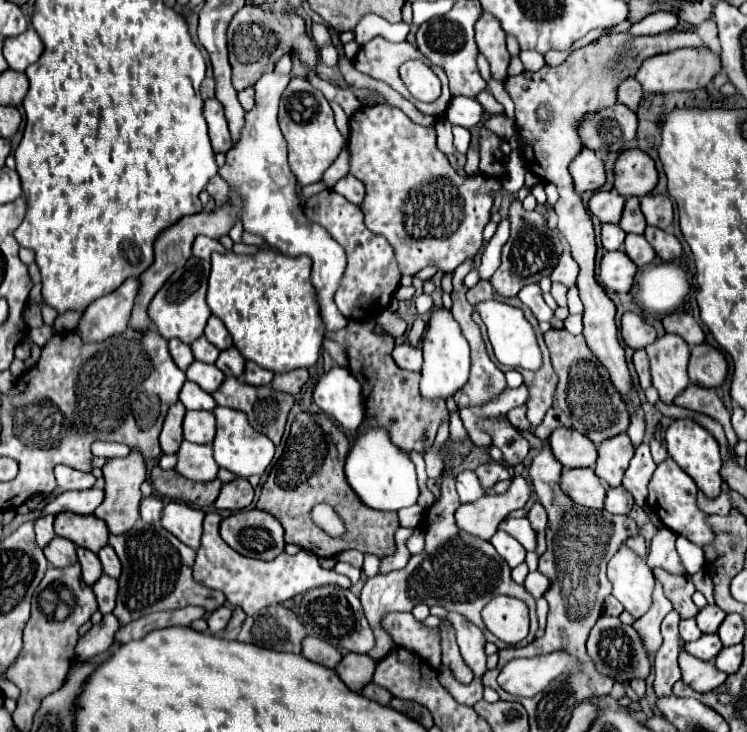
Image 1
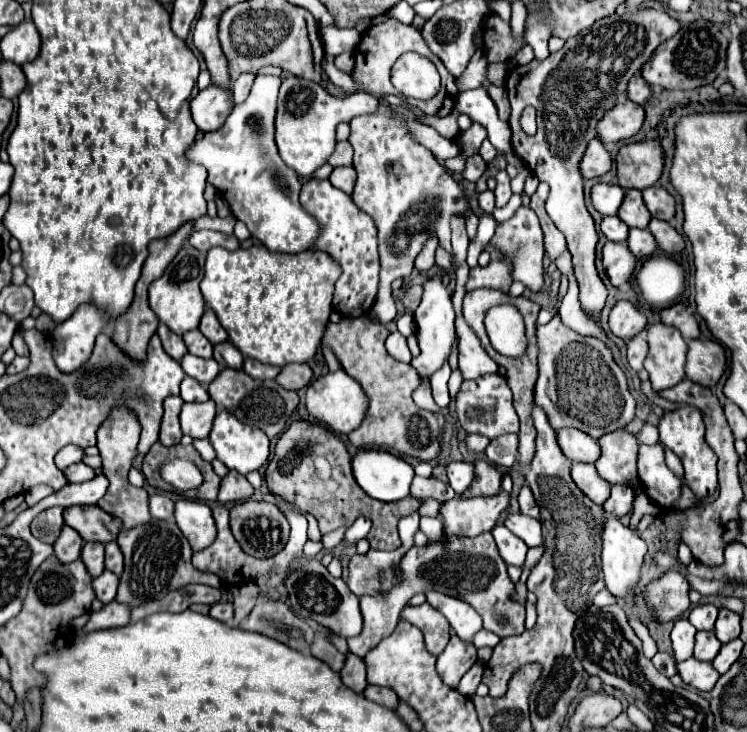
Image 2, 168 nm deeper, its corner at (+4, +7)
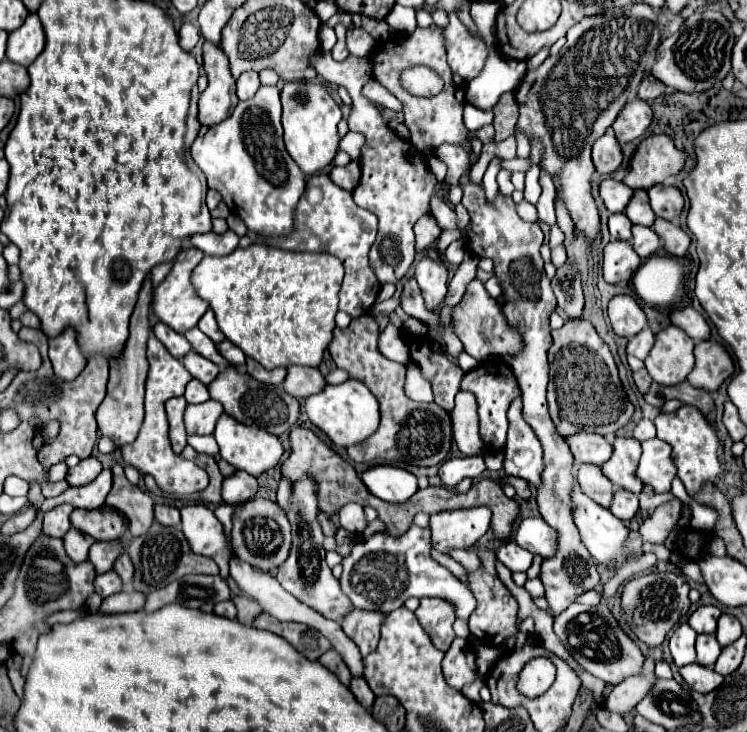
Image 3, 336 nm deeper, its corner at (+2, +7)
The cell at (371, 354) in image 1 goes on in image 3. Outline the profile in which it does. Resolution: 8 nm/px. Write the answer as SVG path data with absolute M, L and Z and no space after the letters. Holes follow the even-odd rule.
M362 315L358 319L352 319L352 323L346 329L336 327L334 339L328 347L334 363L340 369L348 371L350 379L358 379L366 383L380 403L382 419L380 419L378 431L366 441L348 447L348 457L354 463L382 461L382 463L392 463L392 465L398 465L398 463L422 465L422 467L440 465L450 453L450 445L452 445L450 413L438 407L436 403L414 403L404 395L406 365L388 361L380 355L378 335L380 331L378 331L378 323L374 321L374 317Z

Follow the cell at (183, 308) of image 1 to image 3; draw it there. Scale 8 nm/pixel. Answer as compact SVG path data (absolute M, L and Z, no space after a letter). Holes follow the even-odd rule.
M188 247L188 249L182 249L170 269L170 273L166 275L166 279L156 287L154 291L154 313L156 317L166 323L168 327L172 327L176 333L186 333L188 329L196 327L198 321L202 319L202 315L206 313L208 309L208 303L202 301L200 297L196 297L196 291L190 283L190 275L194 271L194 267L200 263L200 259L204 257L204 253L196 247Z

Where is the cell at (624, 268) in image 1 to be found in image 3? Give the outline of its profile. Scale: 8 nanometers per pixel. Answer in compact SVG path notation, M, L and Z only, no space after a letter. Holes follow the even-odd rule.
M610 241L604 247L602 275L606 283L630 281L638 265L640 265L640 257L632 249L630 241Z

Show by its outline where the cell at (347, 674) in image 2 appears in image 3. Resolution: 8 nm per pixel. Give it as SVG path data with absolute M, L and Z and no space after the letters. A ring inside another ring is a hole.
M354 677L354 679L352 679L352 683L350 683L350 691L354 693L354 697L358 699L358 703L360 703L360 705L364 705L366 709L372 709L376 695L372 693L372 689L368 687L368 683L366 683L364 679Z

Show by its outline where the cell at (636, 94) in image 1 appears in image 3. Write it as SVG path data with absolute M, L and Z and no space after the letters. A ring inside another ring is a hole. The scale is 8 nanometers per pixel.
M646 77L640 87L638 87L638 97L646 99L646 101L654 101L656 97L660 97L666 91L666 85L662 85L662 81L656 81L656 77Z

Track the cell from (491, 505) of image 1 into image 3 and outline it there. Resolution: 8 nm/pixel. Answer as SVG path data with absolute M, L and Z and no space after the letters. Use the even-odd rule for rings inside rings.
M472 507L432 515L432 549L448 555L452 549L472 547L490 529L490 513L488 507Z

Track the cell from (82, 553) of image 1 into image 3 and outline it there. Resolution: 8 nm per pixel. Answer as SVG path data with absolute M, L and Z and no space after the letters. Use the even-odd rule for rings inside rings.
M96 541L90 547L90 561L96 567L96 573L106 573L112 569L114 561L122 555L124 545L120 541Z

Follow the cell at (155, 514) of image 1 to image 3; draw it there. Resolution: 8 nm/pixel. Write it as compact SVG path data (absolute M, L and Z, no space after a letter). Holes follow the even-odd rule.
M156 505L154 507L154 517L160 525L166 527L176 527L180 525L180 513L176 507L168 507L168 505Z

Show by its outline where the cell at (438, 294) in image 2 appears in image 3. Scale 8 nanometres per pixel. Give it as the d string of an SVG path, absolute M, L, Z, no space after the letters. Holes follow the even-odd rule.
M424 255L416 263L414 279L418 281L418 287L422 291L422 297L426 301L426 307L434 311L446 297L446 285L448 285L448 271L442 259L430 259Z

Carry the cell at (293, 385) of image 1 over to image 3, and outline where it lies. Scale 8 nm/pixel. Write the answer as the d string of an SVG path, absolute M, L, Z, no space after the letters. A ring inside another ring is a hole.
M290 367L288 375L282 383L286 393L290 393L296 399L306 399L314 393L320 393L326 387L326 379L318 369L312 367Z

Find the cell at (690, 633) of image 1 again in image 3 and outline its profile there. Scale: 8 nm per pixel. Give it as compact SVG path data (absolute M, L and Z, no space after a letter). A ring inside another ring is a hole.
M682 623L674 631L674 635L670 637L670 651L672 651L676 667L684 667L696 661L694 641L696 641L696 631L688 623Z

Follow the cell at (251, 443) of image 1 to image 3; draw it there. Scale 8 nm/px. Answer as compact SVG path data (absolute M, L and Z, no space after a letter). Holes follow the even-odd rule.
M222 413L218 423L216 423L216 429L214 429L214 437L218 441L218 447L220 447L220 457L224 461L228 461L230 465L234 465L236 469L240 471L246 471L254 477L274 469L284 453L282 449L282 443L276 435L270 435L266 433L264 429L258 429L258 427L248 427L248 425L242 425L238 423L234 417Z

